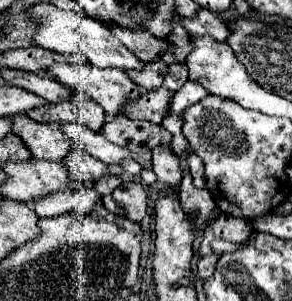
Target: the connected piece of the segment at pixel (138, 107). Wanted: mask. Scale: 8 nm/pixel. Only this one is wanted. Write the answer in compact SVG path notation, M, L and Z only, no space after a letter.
M163 86L159 90L153 90L153 92L143 92L141 100L129 102L125 106L125 116L161 124L161 120L165 118L165 112L169 110L171 96L173 96L173 92L163 88Z

